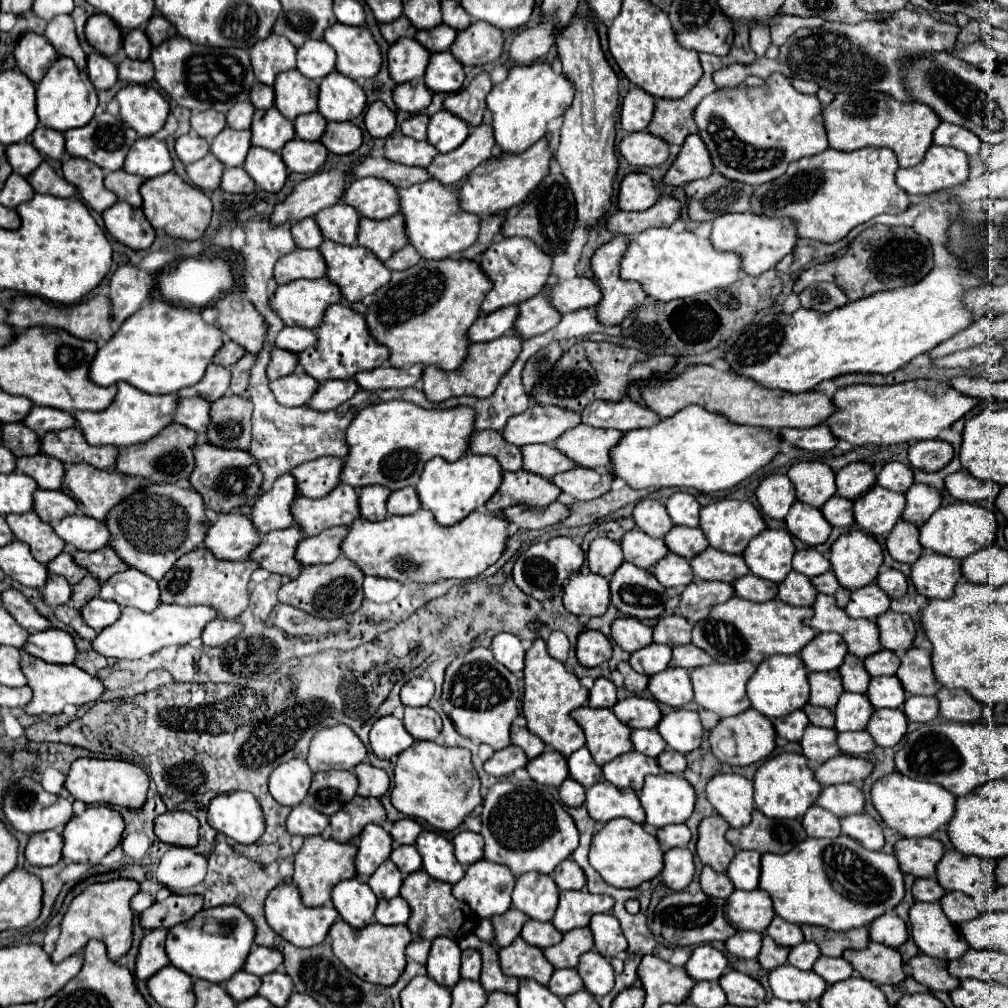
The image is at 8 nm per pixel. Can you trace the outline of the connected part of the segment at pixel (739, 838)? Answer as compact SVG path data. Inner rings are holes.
M753 810L749 826L727 830L727 842L737 850L755 850L761 854L785 854L805 838L807 834L799 820L773 820L763 816L759 810Z

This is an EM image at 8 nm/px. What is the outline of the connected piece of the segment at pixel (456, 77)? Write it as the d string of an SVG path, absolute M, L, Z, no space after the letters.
M439 52L431 54L427 72L425 72L425 84L431 92L457 92L465 80L463 66L451 56L451 52Z

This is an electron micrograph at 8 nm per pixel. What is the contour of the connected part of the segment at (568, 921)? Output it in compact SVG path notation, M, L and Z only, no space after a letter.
M587 890L561 892L559 906L557 906L557 912L555 912L551 922L559 932L565 934L573 928L589 926L589 920L591 920L593 914L609 912L611 908L613 908L613 898L611 896L591 894Z

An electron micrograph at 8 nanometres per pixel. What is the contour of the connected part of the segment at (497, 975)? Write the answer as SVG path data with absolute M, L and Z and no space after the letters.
M467 934L463 936L463 940L459 940L459 948L467 950L467 948L475 948L481 952L483 958L483 968L481 968L481 986L485 988L485 992L507 992L507 994L517 994L517 978L509 978L501 972L499 968L499 956L497 956L497 948L481 938L477 938L475 934Z

